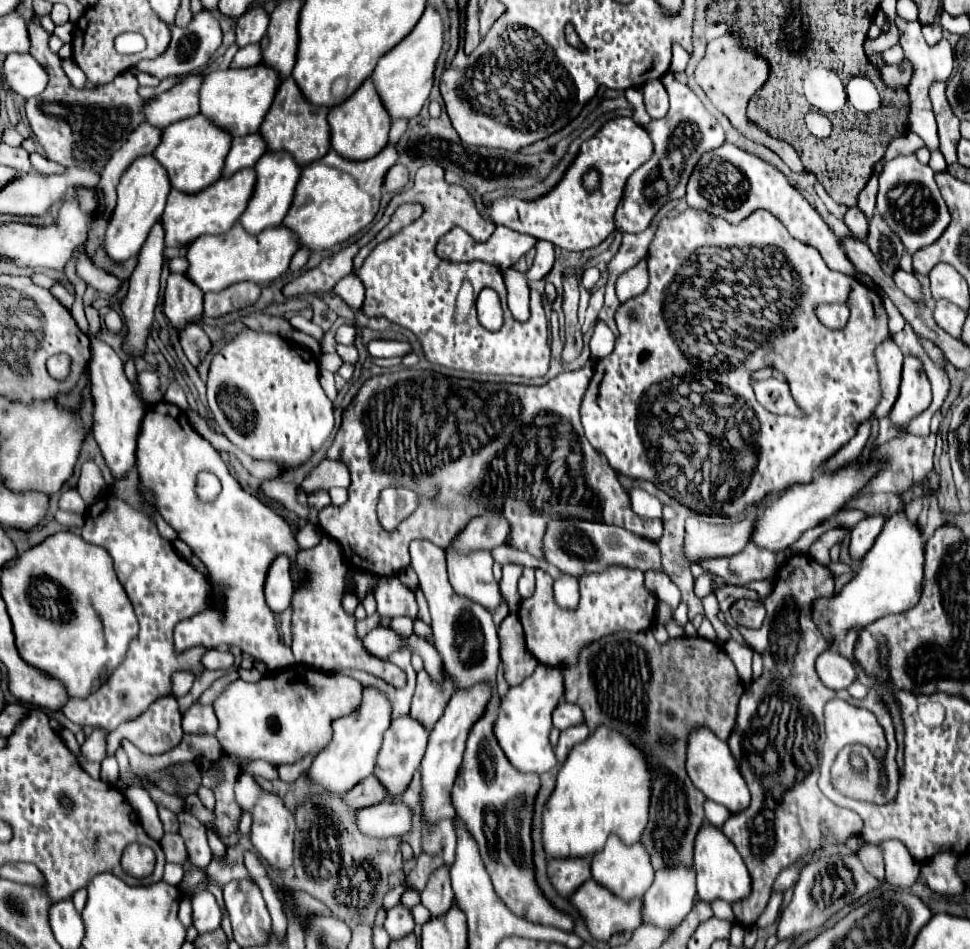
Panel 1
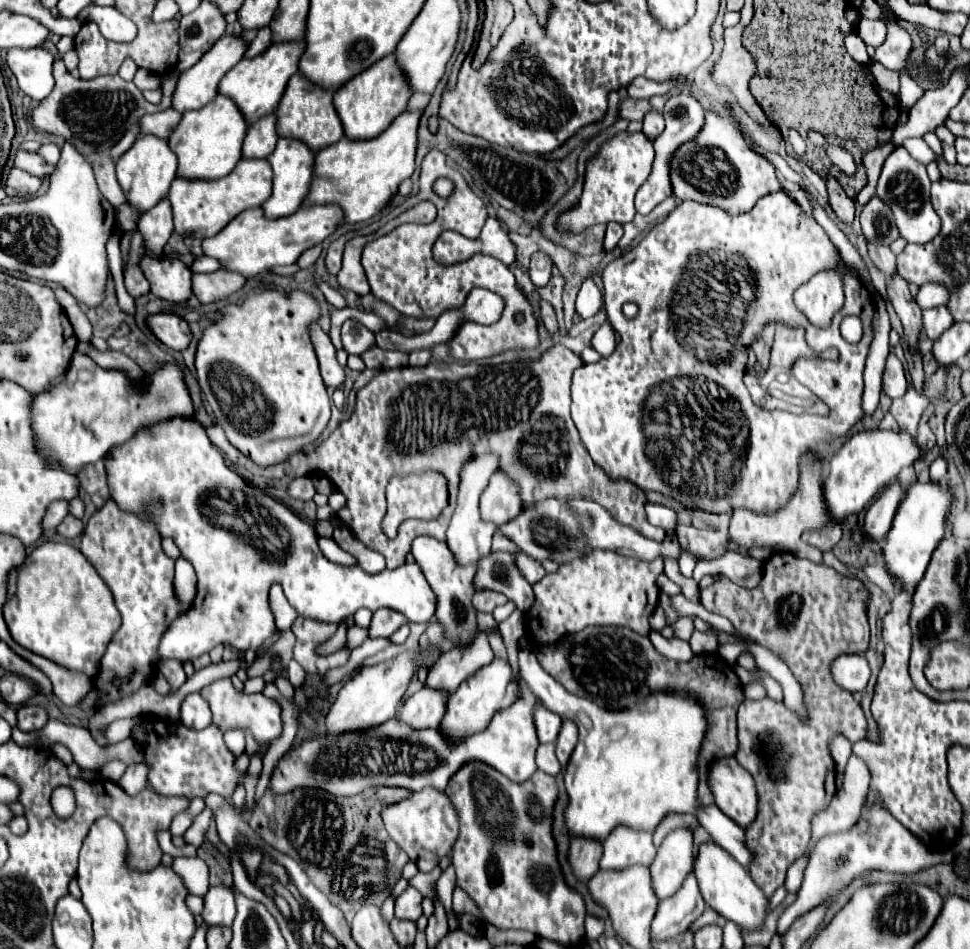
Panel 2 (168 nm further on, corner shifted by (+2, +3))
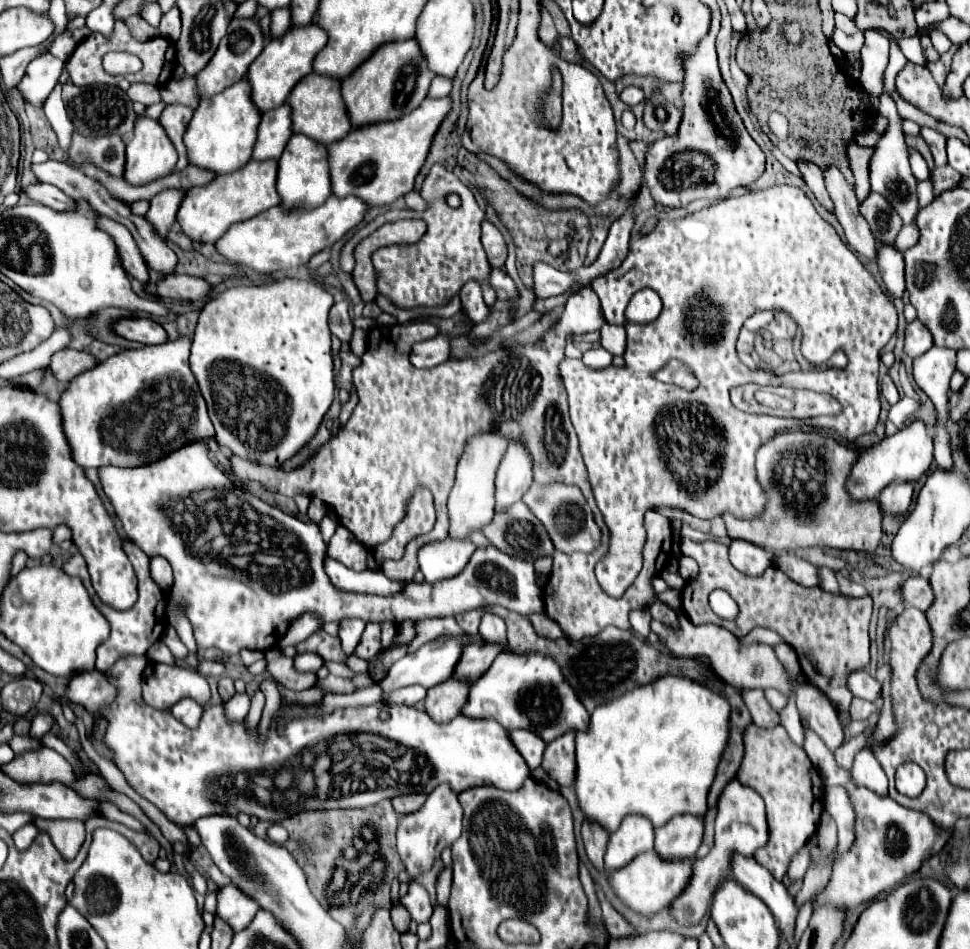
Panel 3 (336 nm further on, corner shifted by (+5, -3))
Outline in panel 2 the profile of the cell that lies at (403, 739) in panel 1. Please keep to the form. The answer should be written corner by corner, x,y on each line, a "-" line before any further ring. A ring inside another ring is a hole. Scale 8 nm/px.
424,687
400,705
396,719
412,729
436,729
444,715
446,701
446,693

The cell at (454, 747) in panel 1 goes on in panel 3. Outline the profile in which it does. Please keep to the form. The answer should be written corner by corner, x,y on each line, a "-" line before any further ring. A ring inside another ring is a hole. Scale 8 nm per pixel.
537,651
499,653
491,669
471,685
463,715
497,719
505,729
529,729
545,743
551,743
567,731
585,731
589,727
589,713
577,693
573,693
573,687
565,681
557,661

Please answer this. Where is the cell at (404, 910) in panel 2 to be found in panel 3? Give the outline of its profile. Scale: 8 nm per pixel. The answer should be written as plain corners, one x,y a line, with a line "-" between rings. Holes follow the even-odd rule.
411,881
409,893
401,899
401,905
411,913
411,919
415,919
417,923
431,919
433,905
431,905
427,889
419,881

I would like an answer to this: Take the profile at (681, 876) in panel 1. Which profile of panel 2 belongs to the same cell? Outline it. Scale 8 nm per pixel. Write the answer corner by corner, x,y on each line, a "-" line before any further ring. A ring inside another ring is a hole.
676,829
658,847
658,855
650,865
652,891
662,901
674,895
684,883
684,875
694,867
692,851
692,831

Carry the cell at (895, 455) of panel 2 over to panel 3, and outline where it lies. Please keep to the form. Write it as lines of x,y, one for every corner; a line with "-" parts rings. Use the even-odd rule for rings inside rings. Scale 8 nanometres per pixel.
913,421
899,429
895,435
885,437
881,443
861,453
859,461
853,465
853,473
847,479
847,491
857,501
875,499
881,493
881,489
893,481
919,481
929,471
931,461
933,437
929,435
923,421

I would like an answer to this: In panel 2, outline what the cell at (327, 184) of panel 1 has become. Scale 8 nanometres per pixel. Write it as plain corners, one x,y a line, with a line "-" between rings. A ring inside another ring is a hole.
422,111
402,113
382,135
368,141
350,141
342,137
338,143
324,147
316,153
314,177
310,193
302,207
312,205
338,205
344,223
360,223
376,215
398,193
400,181
414,173
416,155
416,129

